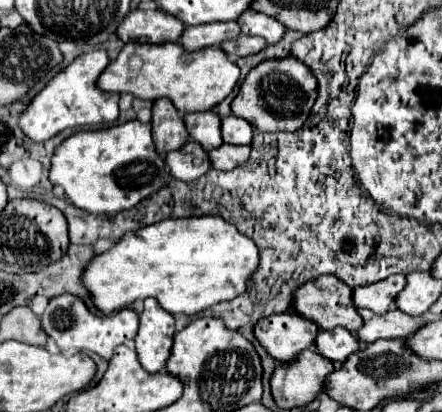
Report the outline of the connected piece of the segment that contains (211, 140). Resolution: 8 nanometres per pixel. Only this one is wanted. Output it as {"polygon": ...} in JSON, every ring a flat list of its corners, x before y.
{"polygon":[[212,110,206,112,194,112,184,116,184,124,188,130,190,140,198,142,206,152,214,150,216,146,222,146,220,136,220,116]]}

